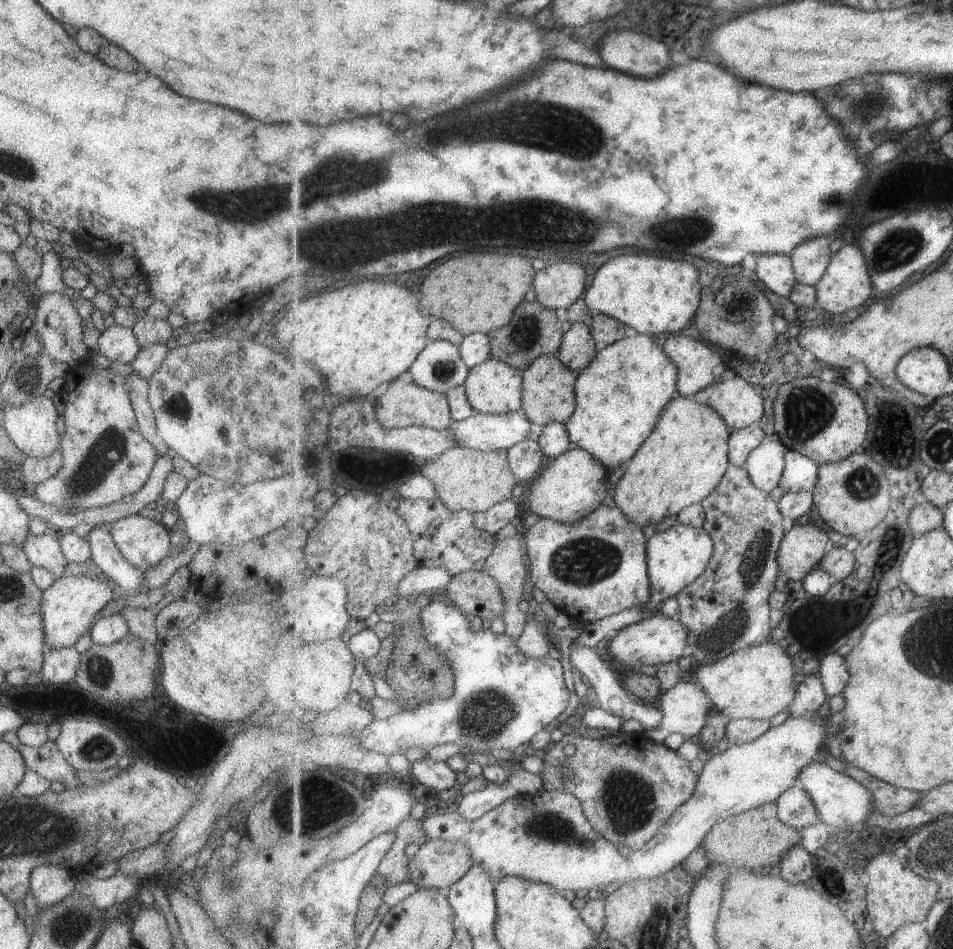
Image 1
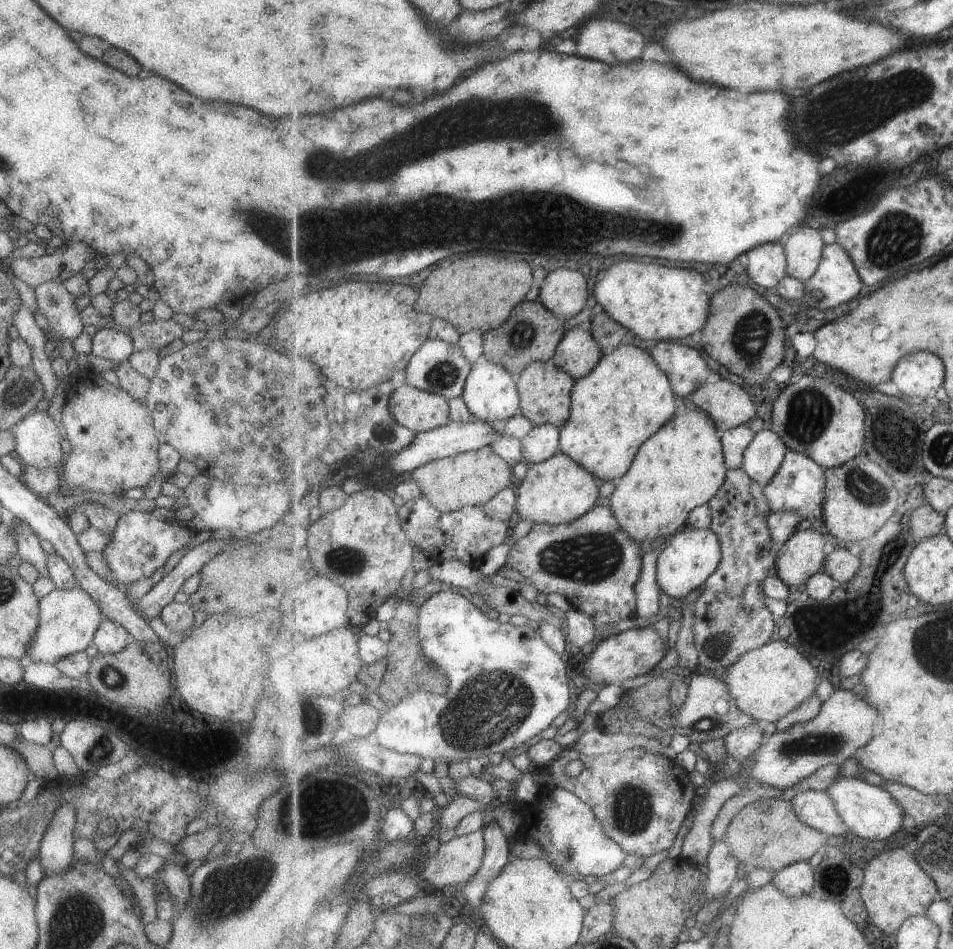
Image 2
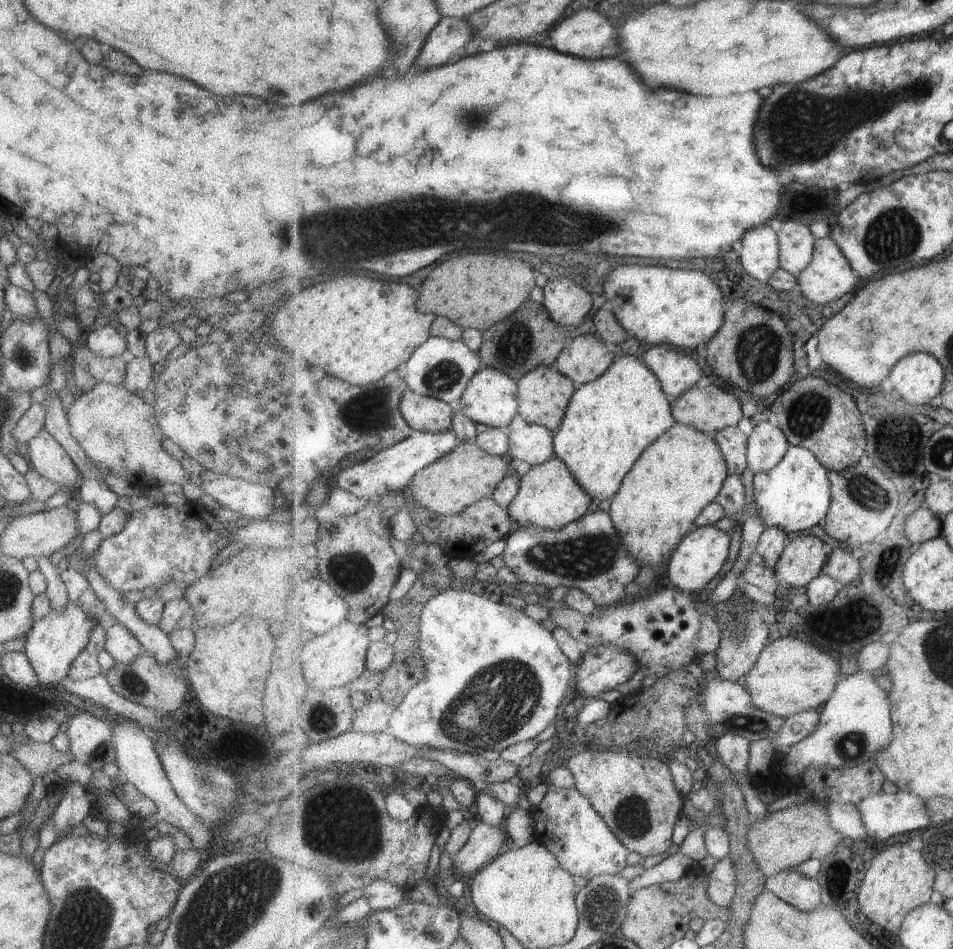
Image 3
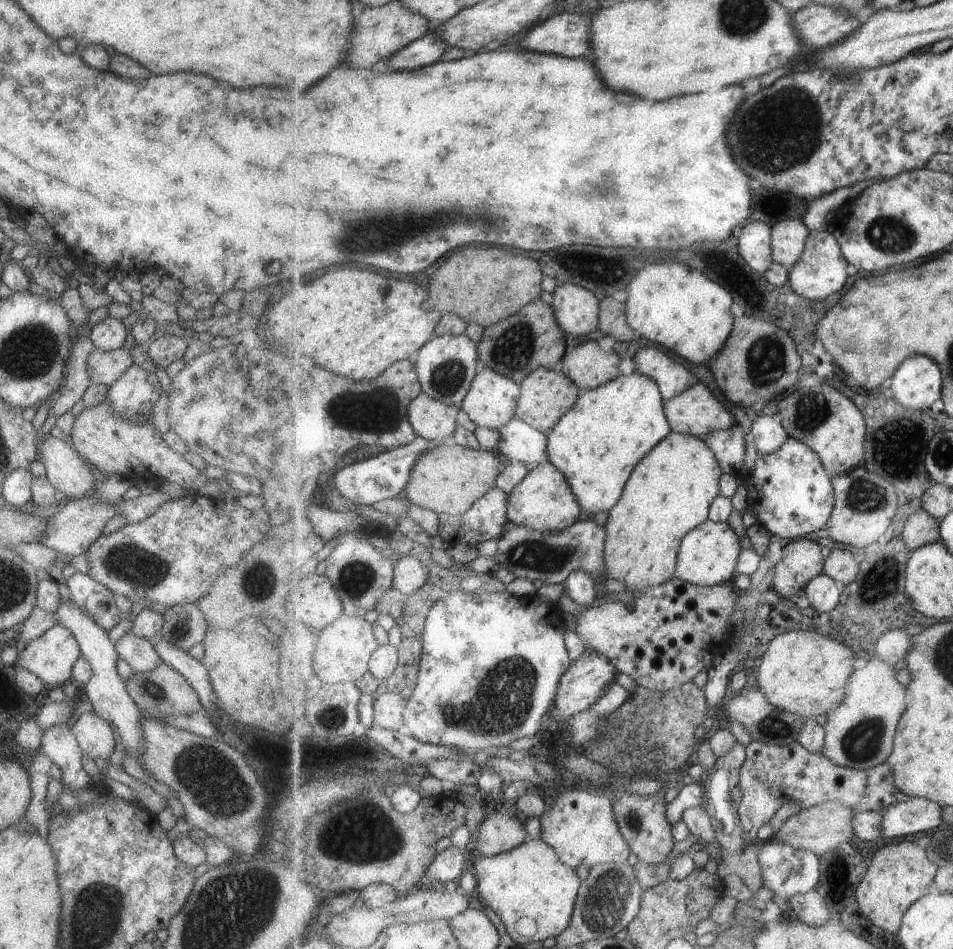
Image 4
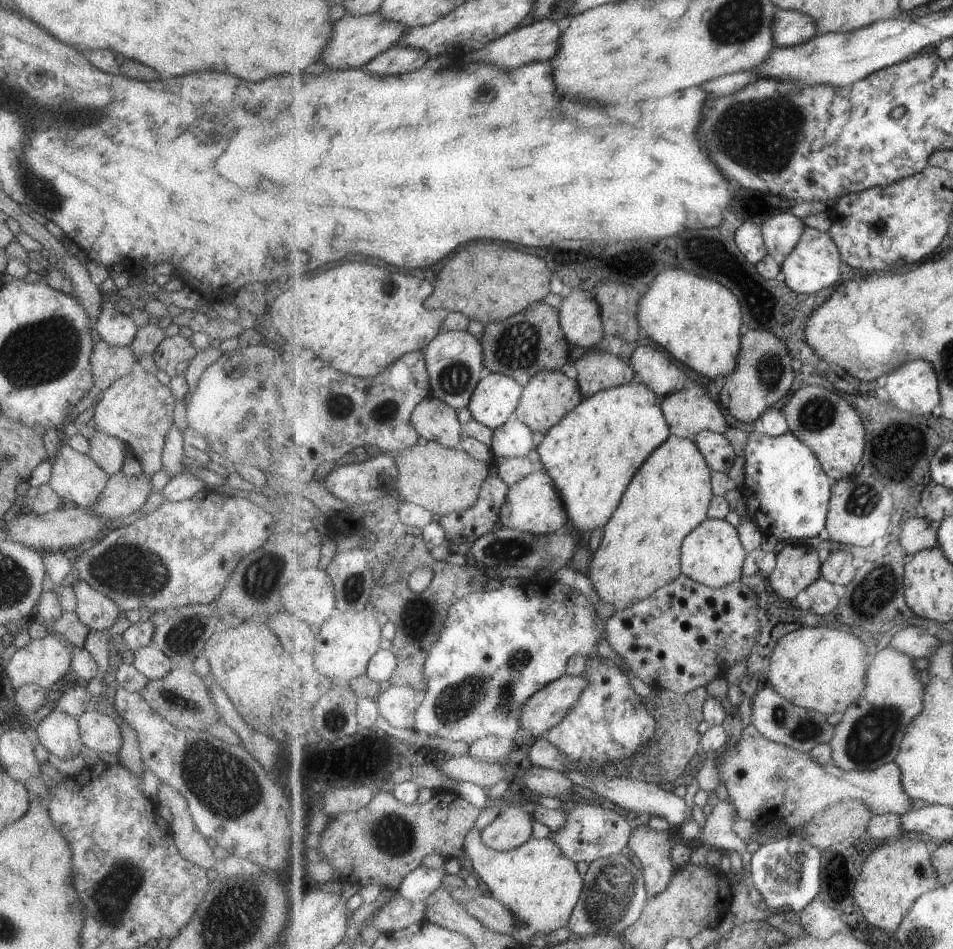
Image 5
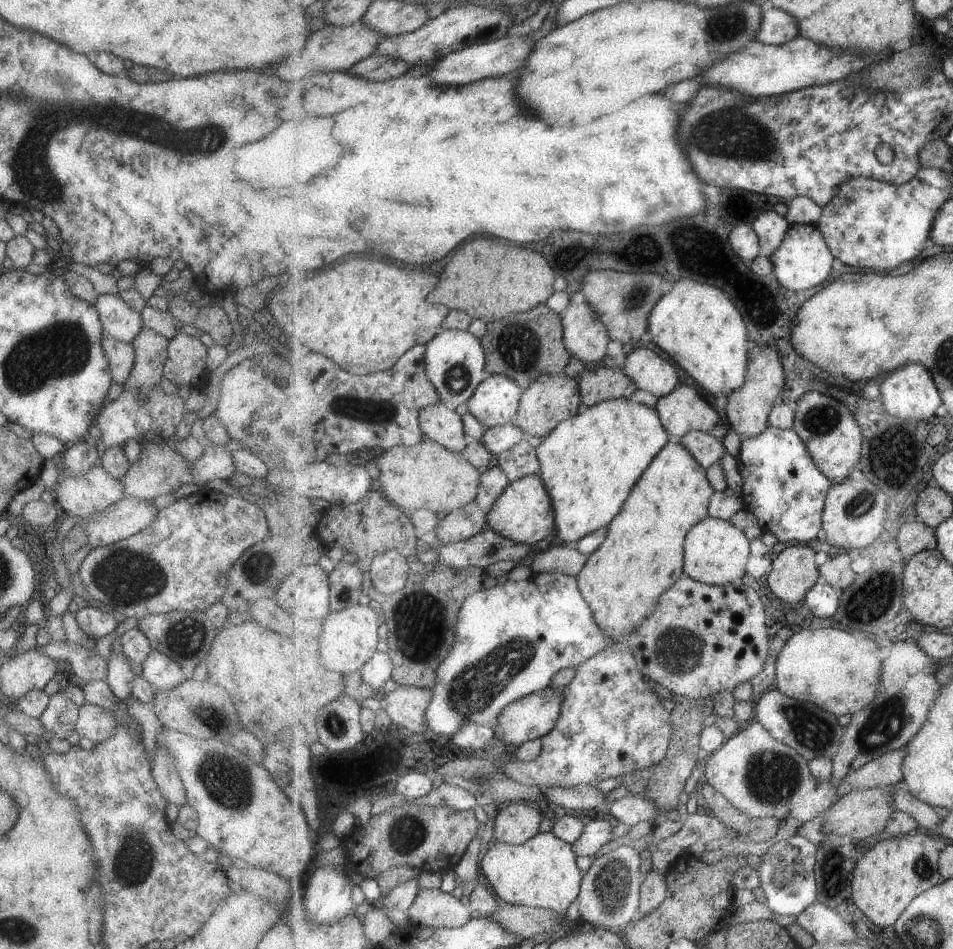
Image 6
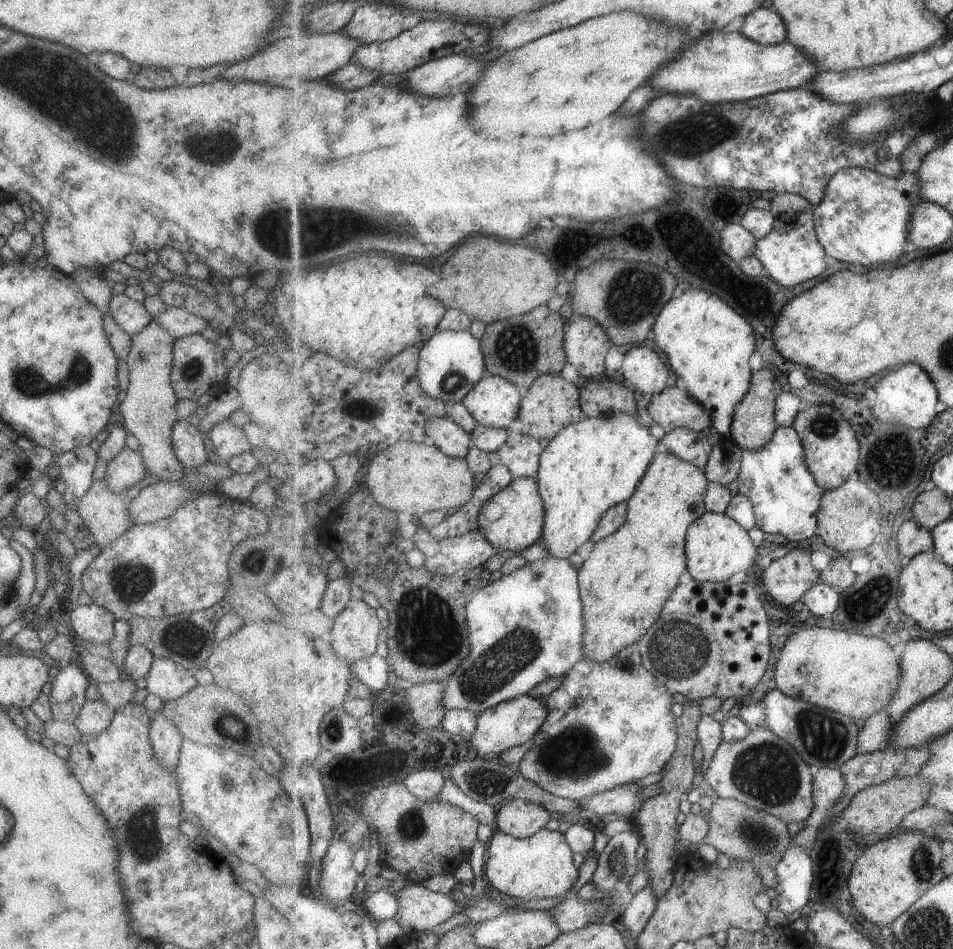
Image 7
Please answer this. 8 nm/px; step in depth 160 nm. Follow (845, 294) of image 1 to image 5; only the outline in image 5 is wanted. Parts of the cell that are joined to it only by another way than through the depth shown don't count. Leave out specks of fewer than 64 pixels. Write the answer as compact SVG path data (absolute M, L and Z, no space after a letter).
M806 227L795 250L787 256L787 260L782 265L782 273L786 278L785 283L791 286L795 293L815 294L839 283L844 278L841 274L843 262L841 250L828 232Z

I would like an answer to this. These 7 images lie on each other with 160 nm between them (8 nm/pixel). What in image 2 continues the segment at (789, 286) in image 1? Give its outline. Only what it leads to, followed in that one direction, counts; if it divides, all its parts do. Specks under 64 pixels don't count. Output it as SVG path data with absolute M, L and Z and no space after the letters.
M784 240L758 244L746 252L747 274L751 282L765 288L777 288L780 280L788 274L788 258Z

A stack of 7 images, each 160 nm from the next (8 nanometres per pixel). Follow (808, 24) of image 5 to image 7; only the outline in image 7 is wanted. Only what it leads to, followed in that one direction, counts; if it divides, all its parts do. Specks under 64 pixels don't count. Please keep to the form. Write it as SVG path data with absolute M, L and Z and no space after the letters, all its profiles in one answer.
M758 8L745 17L741 32L762 45L776 45L788 39L784 18L773 8Z

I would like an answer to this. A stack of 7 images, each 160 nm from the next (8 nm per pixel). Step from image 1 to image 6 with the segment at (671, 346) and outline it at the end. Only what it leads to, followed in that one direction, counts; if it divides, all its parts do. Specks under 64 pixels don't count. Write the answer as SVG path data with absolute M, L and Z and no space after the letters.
M649 348L633 350L623 370L635 381L638 389L649 391L658 399L679 386L677 368Z

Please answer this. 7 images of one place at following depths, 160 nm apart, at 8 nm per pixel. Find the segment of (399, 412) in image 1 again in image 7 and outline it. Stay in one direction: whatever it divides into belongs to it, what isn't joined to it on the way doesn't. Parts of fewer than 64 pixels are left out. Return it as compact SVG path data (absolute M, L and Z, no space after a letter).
M450 416L433 417L426 424L426 431L444 453L449 456L463 458L472 449L472 436L459 426Z

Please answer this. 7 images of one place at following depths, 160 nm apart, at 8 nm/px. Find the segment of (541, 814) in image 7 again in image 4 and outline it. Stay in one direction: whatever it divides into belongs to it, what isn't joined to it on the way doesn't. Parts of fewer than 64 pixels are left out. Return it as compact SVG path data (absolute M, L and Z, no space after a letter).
M495 809L488 811L487 817L480 823L474 848L481 856L495 856L517 848L528 839L525 825L521 824L519 818L508 816L507 812L501 813Z

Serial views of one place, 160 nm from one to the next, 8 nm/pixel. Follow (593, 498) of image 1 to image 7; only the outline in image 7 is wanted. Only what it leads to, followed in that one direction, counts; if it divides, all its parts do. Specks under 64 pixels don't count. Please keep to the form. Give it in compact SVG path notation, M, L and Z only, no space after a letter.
M519 477L502 491L492 496L479 515L479 530L500 550L519 553L542 540L546 523L546 504L542 499L538 480L535 477Z

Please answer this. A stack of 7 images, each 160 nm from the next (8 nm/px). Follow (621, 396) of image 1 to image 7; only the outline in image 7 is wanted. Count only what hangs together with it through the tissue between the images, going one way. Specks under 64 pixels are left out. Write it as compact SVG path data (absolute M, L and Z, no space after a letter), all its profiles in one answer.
M613 413L597 418L583 418L578 423L566 426L544 448L537 474L539 490L546 504L546 523L543 527L544 546L553 557L568 559L573 556L595 534L606 512L616 504L628 502L635 494L647 469L662 448L662 440L655 438L649 423L637 422L636 415Z

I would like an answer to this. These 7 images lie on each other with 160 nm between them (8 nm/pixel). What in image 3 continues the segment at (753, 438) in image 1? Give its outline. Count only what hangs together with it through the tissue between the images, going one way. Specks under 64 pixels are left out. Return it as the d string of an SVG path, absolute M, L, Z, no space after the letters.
M736 425L724 428L712 434L713 439L719 443L731 475L740 475L748 467L748 437Z

